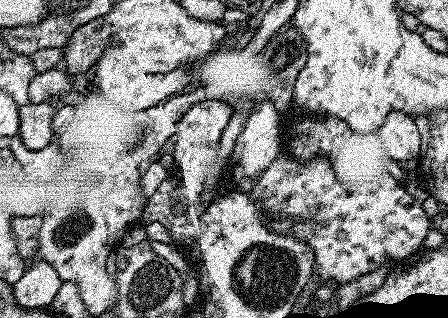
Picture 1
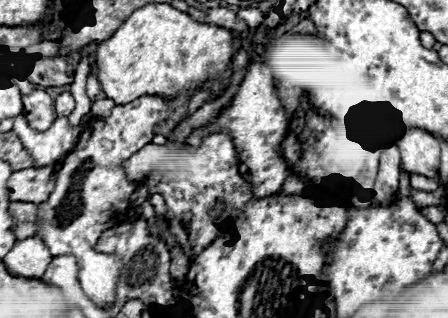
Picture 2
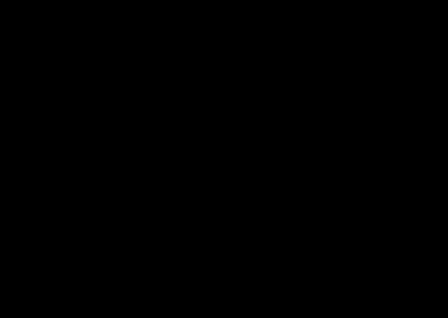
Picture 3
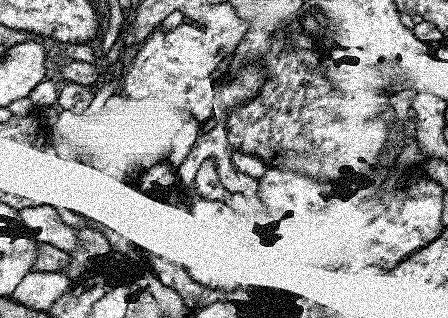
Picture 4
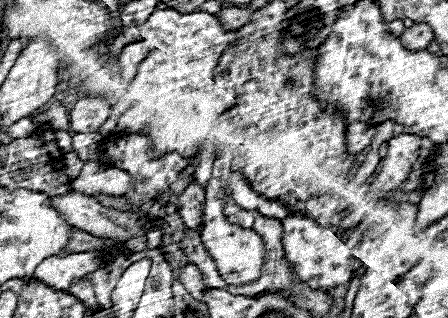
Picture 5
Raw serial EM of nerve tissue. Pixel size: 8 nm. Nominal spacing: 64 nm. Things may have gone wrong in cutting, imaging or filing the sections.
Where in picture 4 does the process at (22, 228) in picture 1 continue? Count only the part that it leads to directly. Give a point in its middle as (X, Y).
(51, 259)

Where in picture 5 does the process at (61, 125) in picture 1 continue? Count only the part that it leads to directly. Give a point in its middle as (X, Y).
(90, 114)

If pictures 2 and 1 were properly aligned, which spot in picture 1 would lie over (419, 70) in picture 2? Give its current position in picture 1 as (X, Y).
(403, 56)

